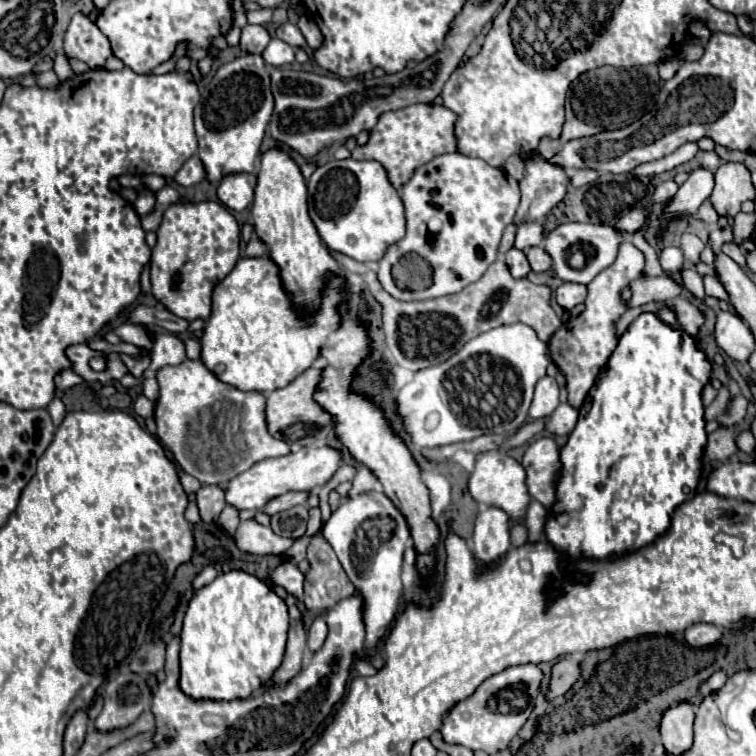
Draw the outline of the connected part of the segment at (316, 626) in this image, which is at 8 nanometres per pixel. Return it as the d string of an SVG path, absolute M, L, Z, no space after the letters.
M316 617L310 625L310 631L308 631L308 649L318 651L324 645L326 635L328 635L328 625L326 625L324 617Z

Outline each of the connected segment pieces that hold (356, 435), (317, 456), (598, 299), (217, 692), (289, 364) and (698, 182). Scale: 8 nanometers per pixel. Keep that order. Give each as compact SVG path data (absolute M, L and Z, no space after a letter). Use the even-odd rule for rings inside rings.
M344 299L338 305L342 325L340 329L336 329L334 341L329 341L320 351L320 357L326 359L326 365L322 367L322 379L314 391L314 401L332 417L334 435L348 449L352 459L372 471L372 475L384 487L384 493L404 513L418 551L418 569L420 573L430 573L434 565L432 549L438 543L440 535L436 523L430 519L430 495L420 479L420 467L416 459L412 457L402 437L392 429L392 425L384 417L382 407L370 395L352 391L352 379L358 375L358 367L372 355L372 341L368 327L356 315L350 315L348 301L350 299Z
M304 447L286 457L258 461L248 471L244 471L228 481L228 485L224 487L226 505L232 505L238 511L242 511L242 509L258 511L268 501L272 501L274 497L280 497L288 491L312 491L312 489L324 485L334 475L338 465L340 465L340 451L336 451L332 447L320 447L320 449Z
M624 241L616 261L608 269L600 271L594 277L594 281L590 281L588 297L586 297L586 311L580 313L576 319L566 321L550 339L550 343L548 343L550 357L566 377L568 403L572 407L580 407L584 403L584 397L588 395L590 387L594 385L600 369L612 355L616 341L618 341L616 339L616 321L626 311L626 307L620 301L620 291L630 281L640 277L642 269L644 269L644 253L638 247L634 247L630 241Z
M228 571L198 589L180 633L180 689L192 699L248 699L278 669L288 633L286 603L258 577Z
M268 257L240 259L232 273L214 289L212 315L200 339L202 363L226 385L240 391L270 393L286 387L318 359L322 339L340 323L336 303L342 297L344 279L330 279L324 289L320 313L310 319L298 319L286 297L278 269Z
M700 167L690 173L690 177L684 185L680 185L678 193L674 195L674 199L666 207L666 211L672 213L674 217L676 217L676 213L680 213L680 215L696 213L698 207L702 205L702 201L712 195L712 189L714 189L714 173Z

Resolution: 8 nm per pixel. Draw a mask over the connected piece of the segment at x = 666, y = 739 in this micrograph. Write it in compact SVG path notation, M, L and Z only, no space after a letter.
M690 703L676 705L676 709L668 709L668 713L664 713L660 723L660 733L666 753L682 755L692 749L692 739L694 739L692 723L694 723L694 711Z

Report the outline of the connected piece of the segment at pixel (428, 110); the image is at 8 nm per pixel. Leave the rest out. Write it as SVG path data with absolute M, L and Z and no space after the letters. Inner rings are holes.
M410 105L398 111L388 111L370 131L368 143L352 151L352 159L378 161L386 169L394 189L400 189L412 177L416 167L438 155L456 151L456 137L452 137L454 121L456 115L450 109L444 109L444 105Z

